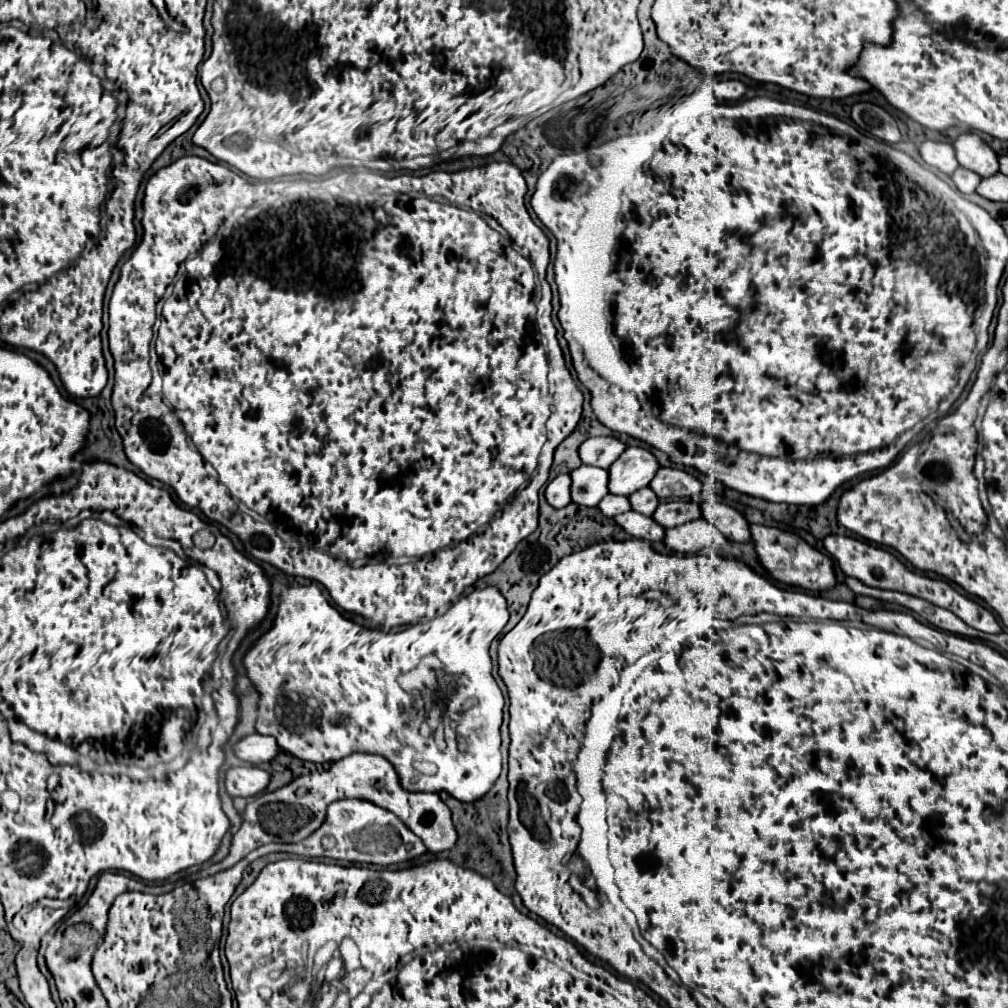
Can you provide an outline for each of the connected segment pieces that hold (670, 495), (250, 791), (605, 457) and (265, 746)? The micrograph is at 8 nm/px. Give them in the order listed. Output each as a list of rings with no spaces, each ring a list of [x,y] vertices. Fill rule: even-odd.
[[[662,467],[650,481],[650,489],[660,499],[686,499],[686,497],[698,495],[702,489],[702,483],[682,469],[676,469],[676,467],[664,469]]]
[[[230,767],[224,777],[224,791],[232,797],[252,797],[264,791],[268,773],[256,767]]]
[[[590,437],[580,445],[578,455],[584,465],[608,469],[612,461],[618,459],[624,449],[626,445],[616,437]]]
[[[252,733],[252,735],[242,737],[242,739],[232,747],[232,751],[236,753],[238,759],[256,765],[256,763],[266,763],[266,761],[274,759],[280,749],[278,749],[274,737],[266,737],[266,735]]]

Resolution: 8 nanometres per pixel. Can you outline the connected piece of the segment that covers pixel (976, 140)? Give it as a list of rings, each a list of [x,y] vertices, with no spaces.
[[[960,133],[952,141],[952,147],[956,153],[956,161],[964,169],[970,169],[970,171],[978,173],[980,177],[990,177],[990,175],[998,173],[996,153],[976,133]]]

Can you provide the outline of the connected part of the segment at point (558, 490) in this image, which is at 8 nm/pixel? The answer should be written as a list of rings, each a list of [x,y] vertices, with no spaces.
[[[558,475],[548,487],[546,487],[546,501],[554,507],[566,507],[570,503],[570,477],[568,475]]]

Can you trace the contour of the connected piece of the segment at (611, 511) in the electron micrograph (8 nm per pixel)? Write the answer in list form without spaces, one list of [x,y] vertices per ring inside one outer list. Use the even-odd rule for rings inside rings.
[[[608,493],[608,495],[598,503],[598,509],[600,509],[606,517],[614,517],[614,515],[620,515],[620,513],[630,511],[630,503],[628,503],[628,497]]]

